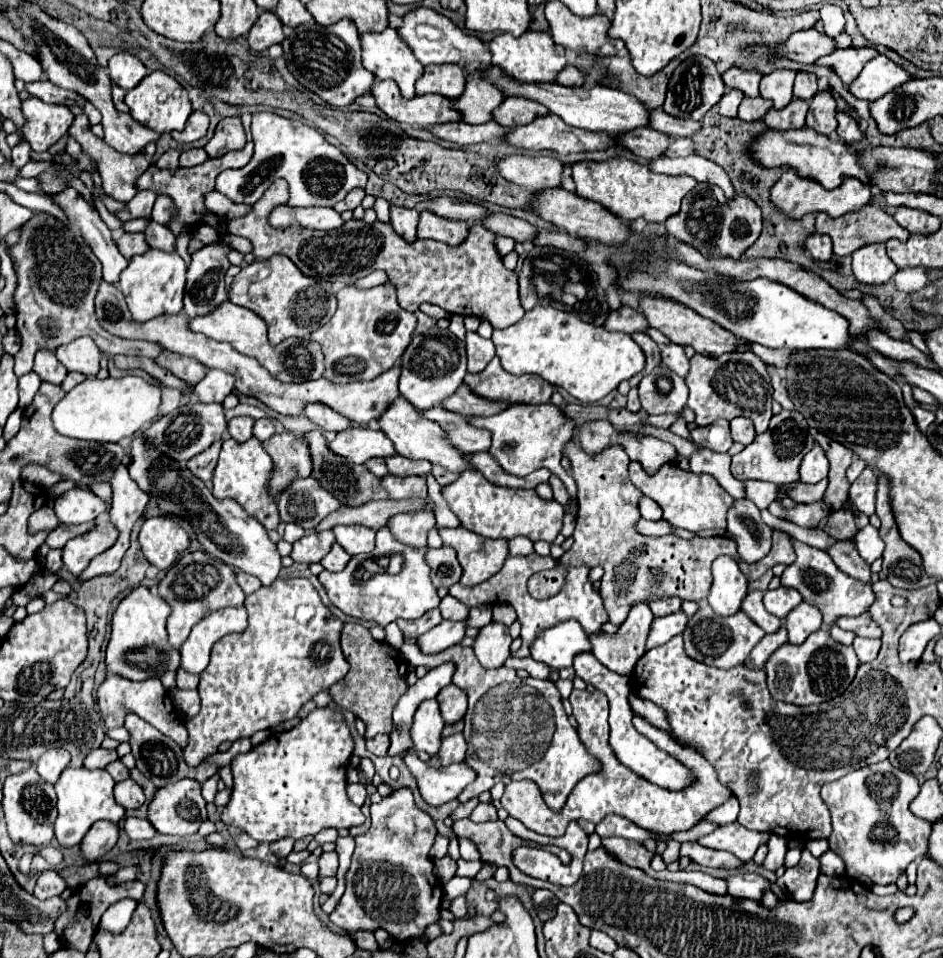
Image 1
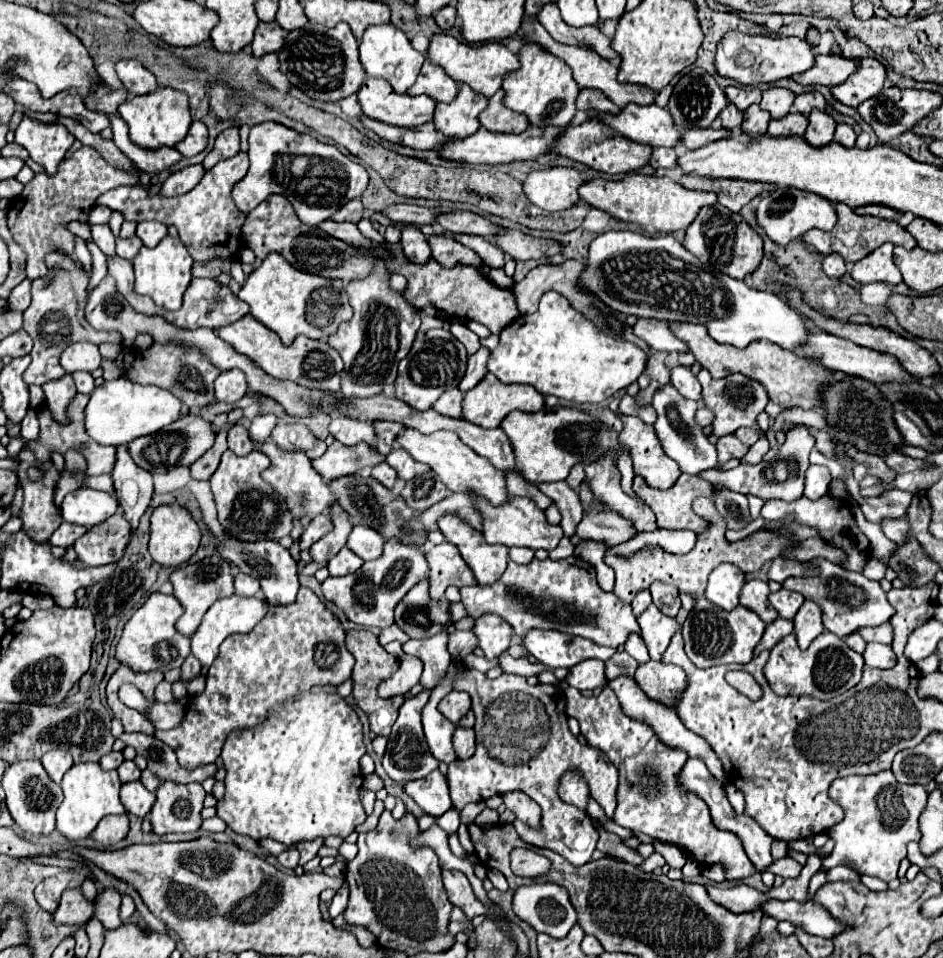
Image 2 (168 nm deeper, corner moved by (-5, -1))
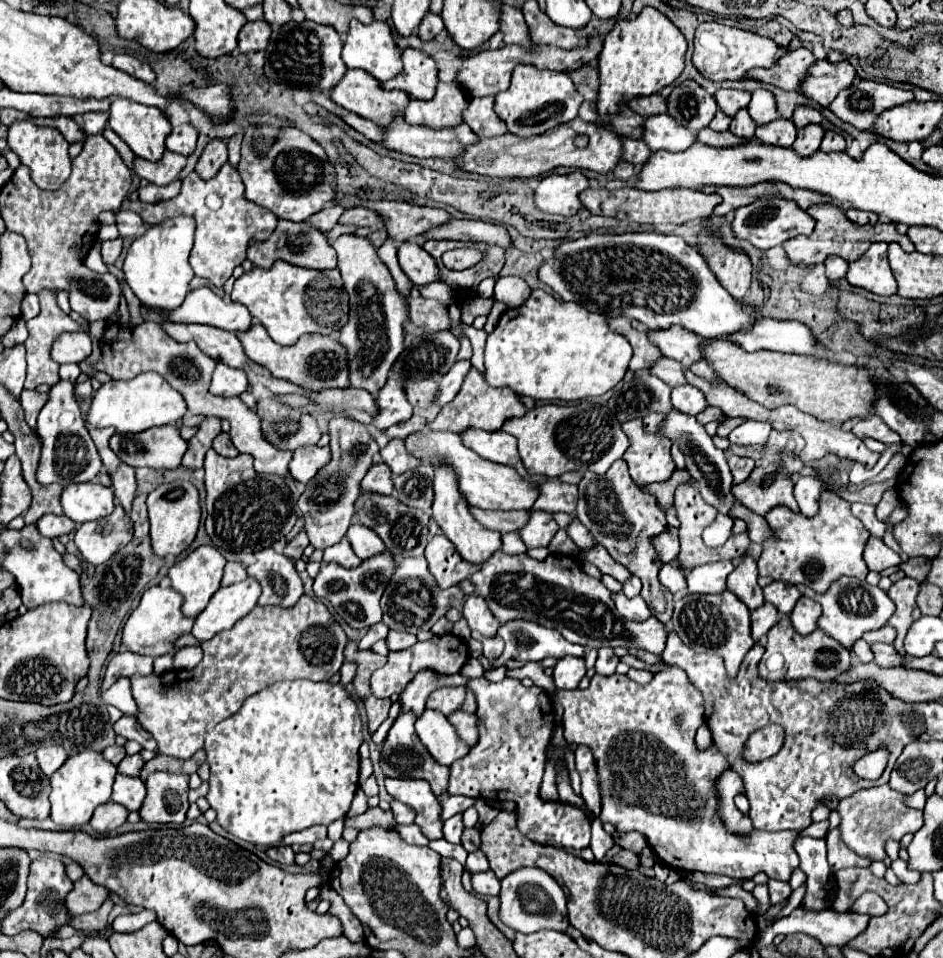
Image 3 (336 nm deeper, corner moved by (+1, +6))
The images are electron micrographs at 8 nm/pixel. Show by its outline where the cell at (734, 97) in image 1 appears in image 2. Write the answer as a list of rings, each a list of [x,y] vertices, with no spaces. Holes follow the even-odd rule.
[[[727,104],[727,108],[719,114],[719,118],[721,118],[721,126],[723,126],[725,130],[735,132],[735,130],[739,130],[739,126],[741,126],[743,114],[741,114],[733,104]]]

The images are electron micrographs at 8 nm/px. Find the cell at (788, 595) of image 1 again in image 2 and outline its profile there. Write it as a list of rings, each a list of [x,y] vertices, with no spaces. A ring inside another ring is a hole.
[[[781,588],[779,592],[769,594],[769,602],[779,612],[781,618],[793,618],[797,614],[797,610],[801,608],[801,604],[805,602],[805,598],[797,592],[789,592],[789,590]]]

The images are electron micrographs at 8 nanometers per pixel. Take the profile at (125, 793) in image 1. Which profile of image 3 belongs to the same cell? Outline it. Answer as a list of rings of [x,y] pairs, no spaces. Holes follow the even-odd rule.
[[[117,775],[113,783],[113,795],[111,801],[121,803],[129,811],[139,811],[141,803],[145,799],[145,783],[137,777],[127,777],[127,775]]]

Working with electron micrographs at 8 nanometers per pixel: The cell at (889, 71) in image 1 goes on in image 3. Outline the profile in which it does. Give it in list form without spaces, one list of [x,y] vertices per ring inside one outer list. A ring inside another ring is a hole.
[[[829,59],[817,61],[805,81],[801,83],[801,91],[813,97],[821,107],[829,107],[841,89],[853,85],[857,73],[849,61],[831,63]]]

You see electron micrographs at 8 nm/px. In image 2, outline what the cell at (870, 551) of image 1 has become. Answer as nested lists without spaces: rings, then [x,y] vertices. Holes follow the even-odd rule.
[[[869,556],[869,560],[867,560],[867,566],[865,566],[865,570],[863,570],[863,574],[869,578],[869,580],[883,580],[883,576],[885,576],[885,564],[883,562],[879,562],[875,556]]]

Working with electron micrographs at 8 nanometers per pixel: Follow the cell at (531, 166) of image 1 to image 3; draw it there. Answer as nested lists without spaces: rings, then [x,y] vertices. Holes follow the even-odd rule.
[[[573,171],[567,175],[551,173],[539,179],[537,189],[533,191],[533,199],[543,213],[569,217],[579,211],[581,201],[577,195],[587,187],[587,177],[581,171]]]

